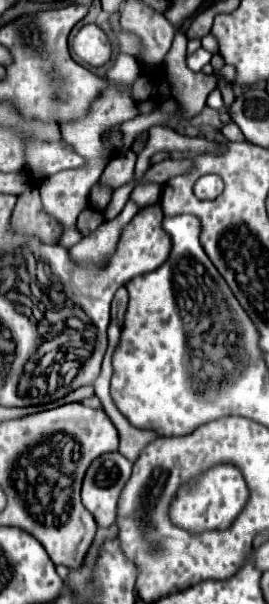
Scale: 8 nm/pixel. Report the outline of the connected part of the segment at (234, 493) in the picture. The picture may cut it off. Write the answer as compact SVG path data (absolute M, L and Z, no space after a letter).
M216 465L194 479L190 485L184 485L172 505L170 505L170 519L190 533L202 533L208 529L226 529L232 525L236 515L248 501L248 487L244 483L242 473L234 465Z

